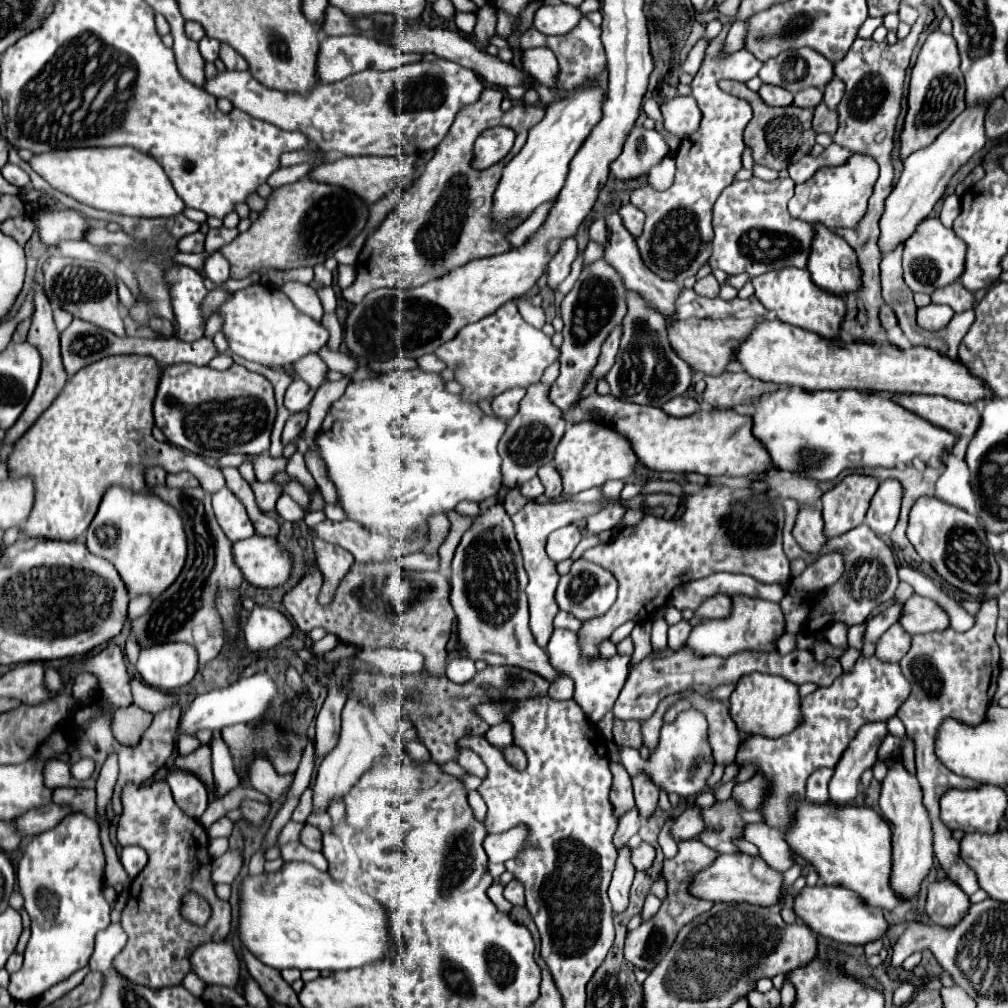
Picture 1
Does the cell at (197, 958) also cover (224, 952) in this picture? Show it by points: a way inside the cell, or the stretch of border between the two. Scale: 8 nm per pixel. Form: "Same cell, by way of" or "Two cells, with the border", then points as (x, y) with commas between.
Same cell, by way of (208, 954)

